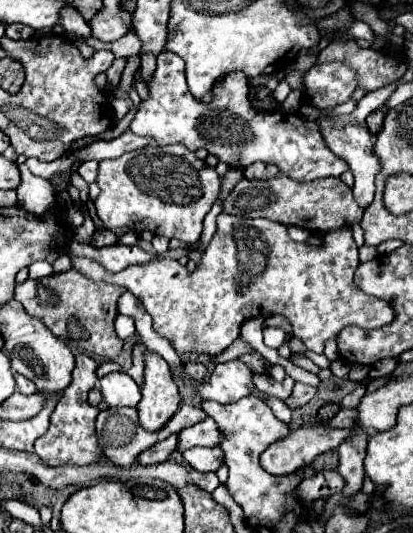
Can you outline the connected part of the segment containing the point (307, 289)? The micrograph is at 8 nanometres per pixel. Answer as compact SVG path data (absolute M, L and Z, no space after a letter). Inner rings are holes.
M220 213L218 215L218 231L212 243L206 247L200 263L194 271L188 271L176 259L164 257L154 263L146 265L130 265L120 273L108 273L100 263L74 257L72 265L84 277L92 281L108 281L126 287L138 299L142 299L144 309L152 317L154 331L168 339L174 345L176 353L184 355L216 355L222 353L238 335L244 321L254 317L266 315L284 315L292 321L294 335L304 341L304 345L314 351L322 353L328 339L336 339L340 329L348 325L358 325L362 329L376 329L384 327L394 319L392 307L376 297L362 293L354 285L354 271L358 267L358 245L352 237L350 229L328 231L322 237L320 245L310 243L296 243L290 239L286 225L280 225L270 219L248 219L248 217L234 217Z

